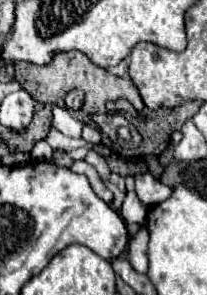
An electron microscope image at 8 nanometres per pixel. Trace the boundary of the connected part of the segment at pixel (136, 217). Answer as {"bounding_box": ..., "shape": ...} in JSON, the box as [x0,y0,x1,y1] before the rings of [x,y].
{"bounding_box":[122,192,146,224],"shape":[[[128,192],[122,204],[122,218],[126,222],[138,222],[138,224],[146,224],[146,206],[142,206],[142,202],[138,200],[136,192]]]}

